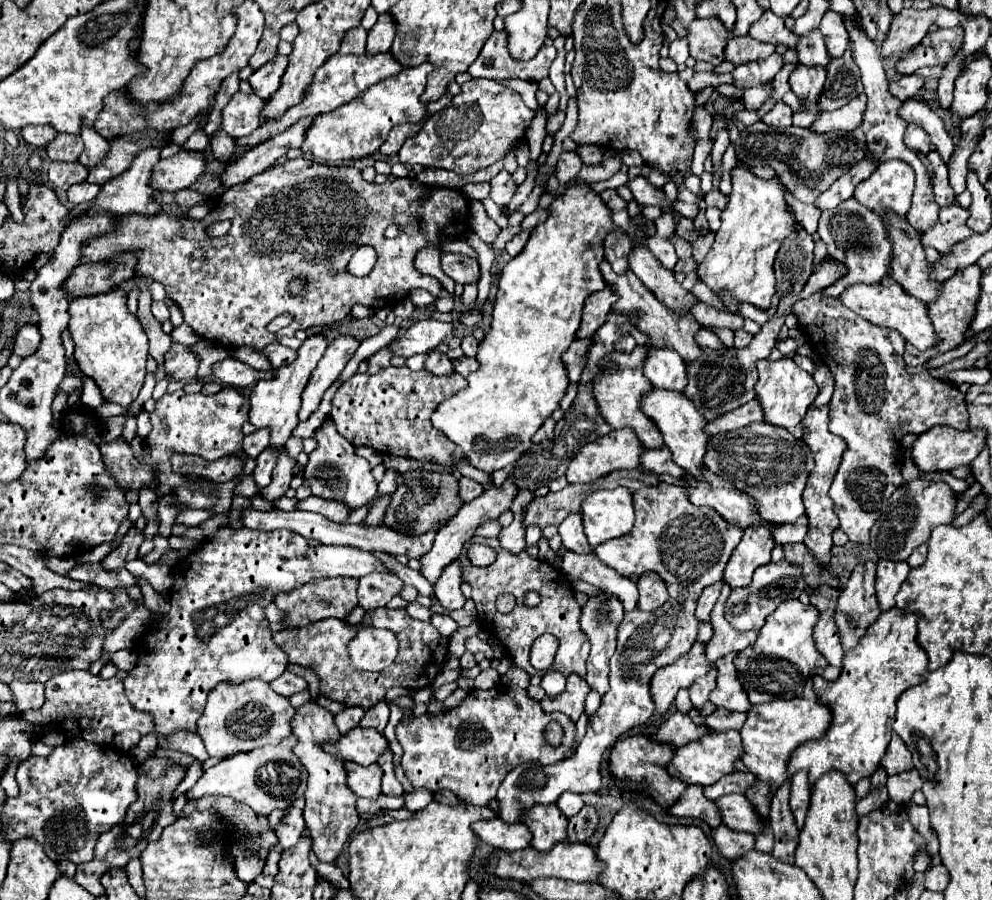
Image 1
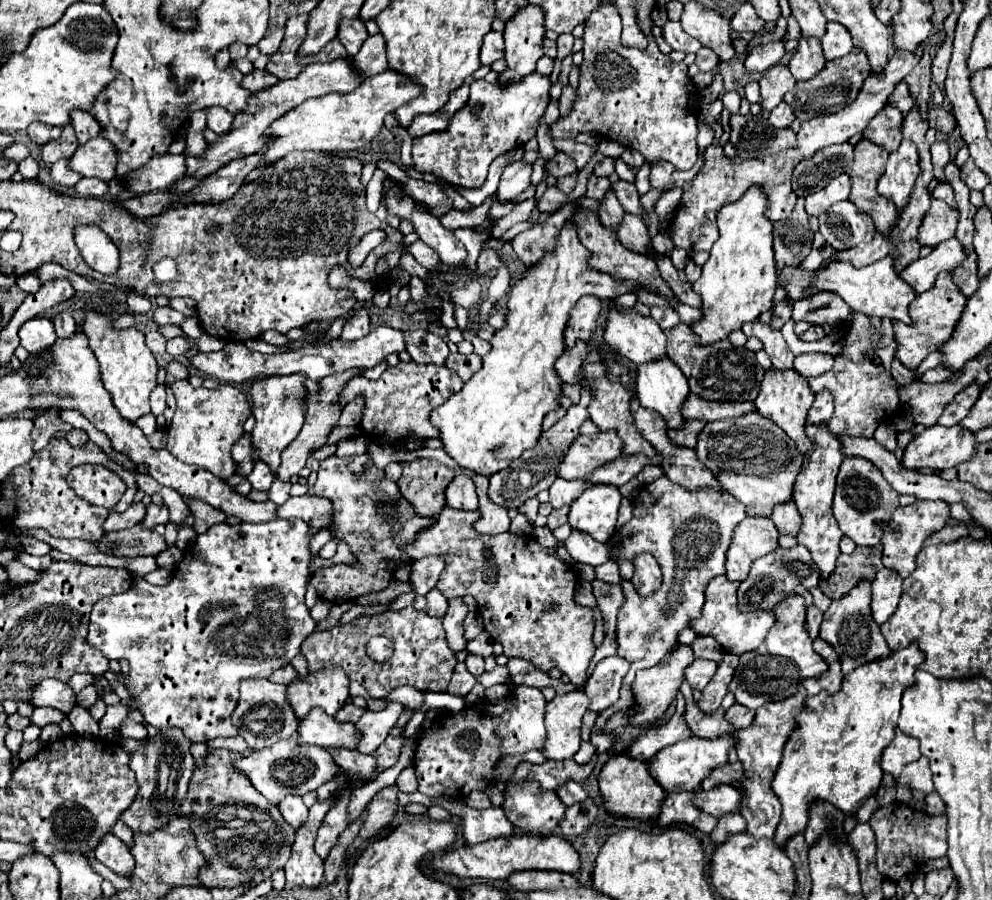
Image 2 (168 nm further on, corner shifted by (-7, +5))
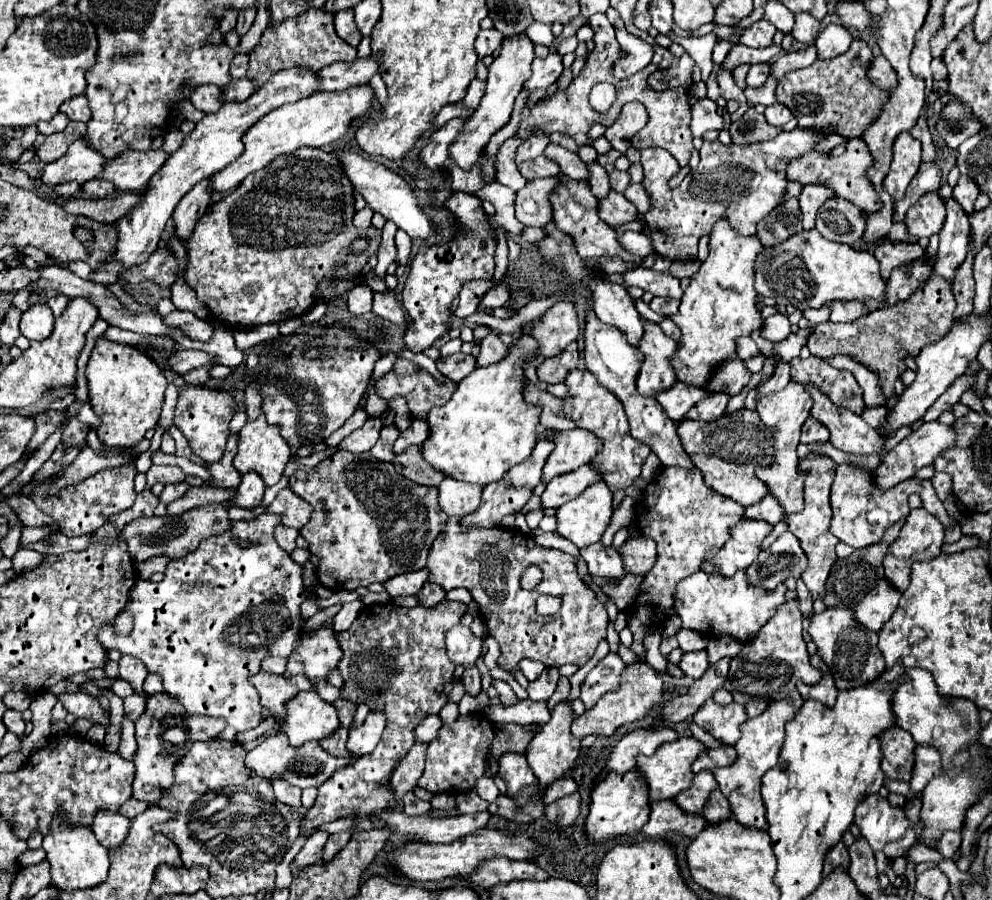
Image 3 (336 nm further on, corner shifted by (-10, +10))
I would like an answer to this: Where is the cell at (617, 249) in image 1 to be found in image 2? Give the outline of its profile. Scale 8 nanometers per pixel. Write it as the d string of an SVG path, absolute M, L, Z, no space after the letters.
M608 190L606 196L600 200L598 216L600 216L600 222L602 222L604 226L608 226L608 228L616 226L616 224L622 220L622 216L624 216L624 208L620 206L620 202L616 200L616 196L614 196L612 190Z

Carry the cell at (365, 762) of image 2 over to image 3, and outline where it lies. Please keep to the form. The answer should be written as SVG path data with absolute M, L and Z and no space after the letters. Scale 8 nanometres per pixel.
M339 727L331 737L323 739L321 741L321 747L325 751L329 751L331 755L335 757L343 757L343 759L355 759L355 755L351 751L347 751L347 729L345 727Z

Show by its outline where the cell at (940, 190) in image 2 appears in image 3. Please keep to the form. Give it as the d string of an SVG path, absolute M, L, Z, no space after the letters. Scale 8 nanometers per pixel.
M951 197L945 201L947 219L939 233L939 261L935 263L935 275L951 281L955 269L963 263L969 243L969 217L963 207Z

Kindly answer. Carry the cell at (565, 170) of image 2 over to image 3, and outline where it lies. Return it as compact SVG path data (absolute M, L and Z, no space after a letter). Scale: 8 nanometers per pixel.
M539 155L535 161L527 163L527 165L519 165L519 171L525 179L539 179L539 177L555 177L561 173L559 169L559 163L545 157L545 155Z

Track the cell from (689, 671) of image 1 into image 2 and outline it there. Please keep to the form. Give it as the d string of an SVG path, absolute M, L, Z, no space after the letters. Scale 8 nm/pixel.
M676 644L676 650L672 650L672 654L668 654L668 658L664 658L664 662L658 662L656 666L652 666L648 670L638 670L636 678L634 678L634 684L632 684L632 698L636 698L634 714L626 716L624 712L616 712L606 722L602 732L612 732L618 726L626 726L626 724L650 724L650 722L656 722L666 712L670 702L676 698L676 690L684 682L684 670L692 662L694 662L692 648L684 646L684 644Z

